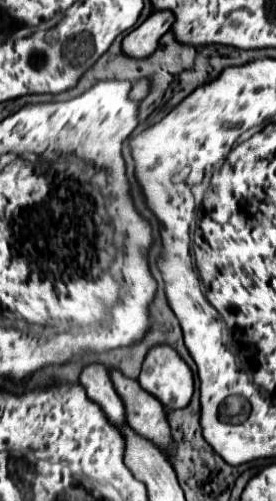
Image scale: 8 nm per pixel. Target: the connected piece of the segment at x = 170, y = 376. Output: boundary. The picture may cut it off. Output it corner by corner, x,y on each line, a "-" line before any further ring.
169,345
149,349
137,381
147,393
159,399
167,411
185,407
193,395
193,373

